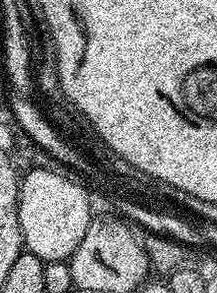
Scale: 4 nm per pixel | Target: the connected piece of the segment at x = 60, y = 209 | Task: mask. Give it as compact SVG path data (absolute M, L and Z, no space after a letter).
M29 168L19 182L19 222L24 250L37 255L44 263L67 261L77 251L89 227L93 210L87 193L62 172Z

